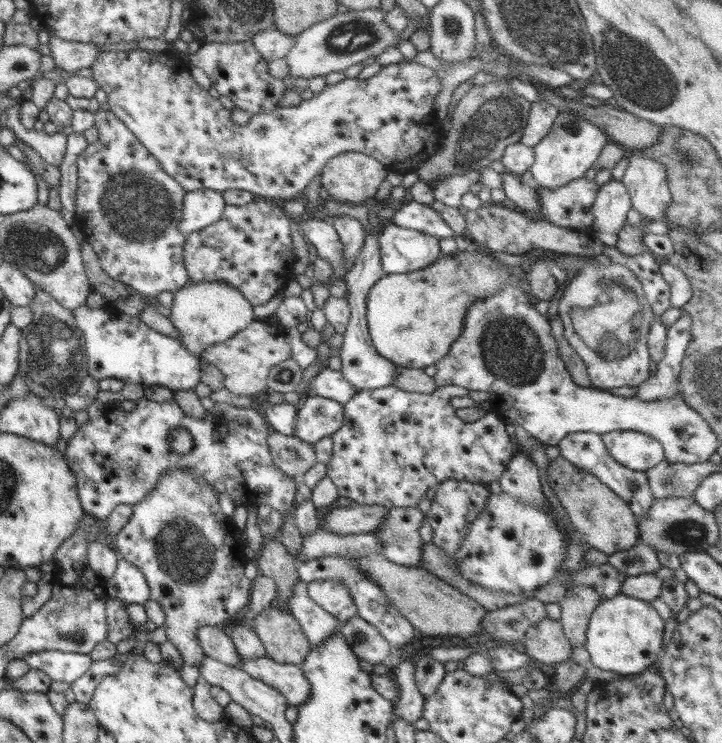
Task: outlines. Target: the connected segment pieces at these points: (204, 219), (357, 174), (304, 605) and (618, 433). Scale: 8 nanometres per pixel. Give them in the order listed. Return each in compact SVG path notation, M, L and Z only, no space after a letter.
M198 189L184 195L179 230L186 236L220 220L226 201L221 192Z
M347 152L328 160L320 180L335 201L369 203L389 171L372 156Z
M296 582L292 596L289 598L290 614L298 621L308 640L310 650L320 648L324 640L330 636L336 636L343 623L328 614L322 607L319 607L307 591L307 584Z
M614 430L601 437L616 462L632 470L645 472L665 459L663 446L640 431Z

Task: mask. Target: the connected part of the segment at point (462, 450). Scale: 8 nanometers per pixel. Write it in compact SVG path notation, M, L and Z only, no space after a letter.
M394 385L382 388L362 389L343 404L342 426L331 435L332 458L327 464L327 477L337 486L339 496L358 505L382 505L393 507L416 507L430 488L448 479L489 484L499 480L508 463L516 453L517 446L510 441L505 429L506 422L494 412L472 422L464 422L456 416L450 404L453 396L467 396L468 389L456 385L439 387L432 394L406 392Z

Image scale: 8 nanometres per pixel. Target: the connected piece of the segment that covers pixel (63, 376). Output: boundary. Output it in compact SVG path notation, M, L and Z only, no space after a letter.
M35 289L29 308L32 322L26 328L19 328L19 371L12 380L12 392L8 392L8 396L28 396L28 392L35 392L48 408L65 414L68 412L65 400L88 375L85 338L76 326L73 312L63 308L45 290Z

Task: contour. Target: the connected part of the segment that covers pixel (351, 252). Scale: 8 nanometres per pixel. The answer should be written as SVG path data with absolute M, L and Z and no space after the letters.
M336 215L332 219L334 228L343 242L343 267L350 270L365 241L366 231L362 224L350 215Z

